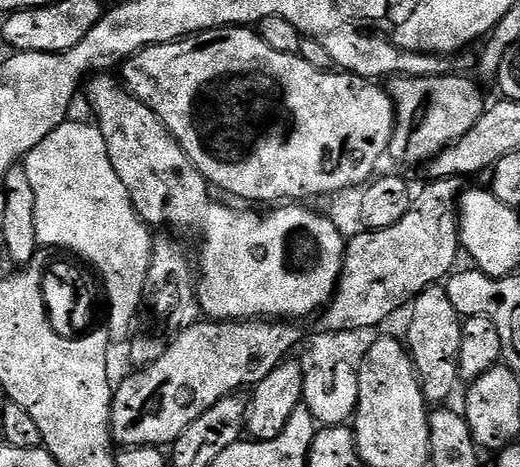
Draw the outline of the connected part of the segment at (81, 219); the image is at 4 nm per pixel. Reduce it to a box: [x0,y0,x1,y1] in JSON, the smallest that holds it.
[24,123,152,320]

